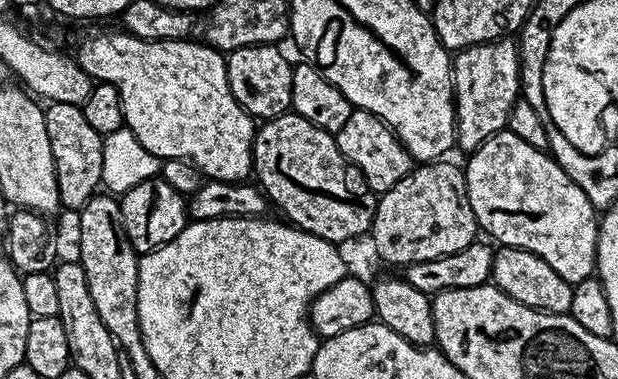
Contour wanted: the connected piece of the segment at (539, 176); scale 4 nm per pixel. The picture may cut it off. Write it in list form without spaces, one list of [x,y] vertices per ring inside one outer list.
[[[508,130],[489,136],[475,152],[469,153],[466,173],[466,189],[468,202],[478,219],[478,227],[483,233],[491,236],[491,241],[499,240],[499,245],[507,248],[523,248],[548,262],[560,278],[567,280],[572,286],[591,279],[596,272],[598,259],[598,222],[599,213],[588,202],[588,194],[564,174],[564,170],[554,161],[549,151],[528,146],[524,138],[516,138]]]

